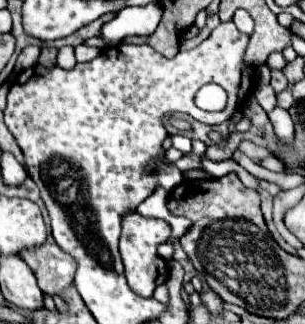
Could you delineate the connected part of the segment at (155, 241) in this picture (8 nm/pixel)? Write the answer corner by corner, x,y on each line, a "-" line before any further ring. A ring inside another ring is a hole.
131,209
121,219
121,239
119,239
119,253
123,257
125,265
125,277
129,281
129,287
141,295
141,297
153,297
153,291
159,281
159,253
157,247
161,243
169,241
171,227
163,219
151,219
151,217
141,217
137,209

